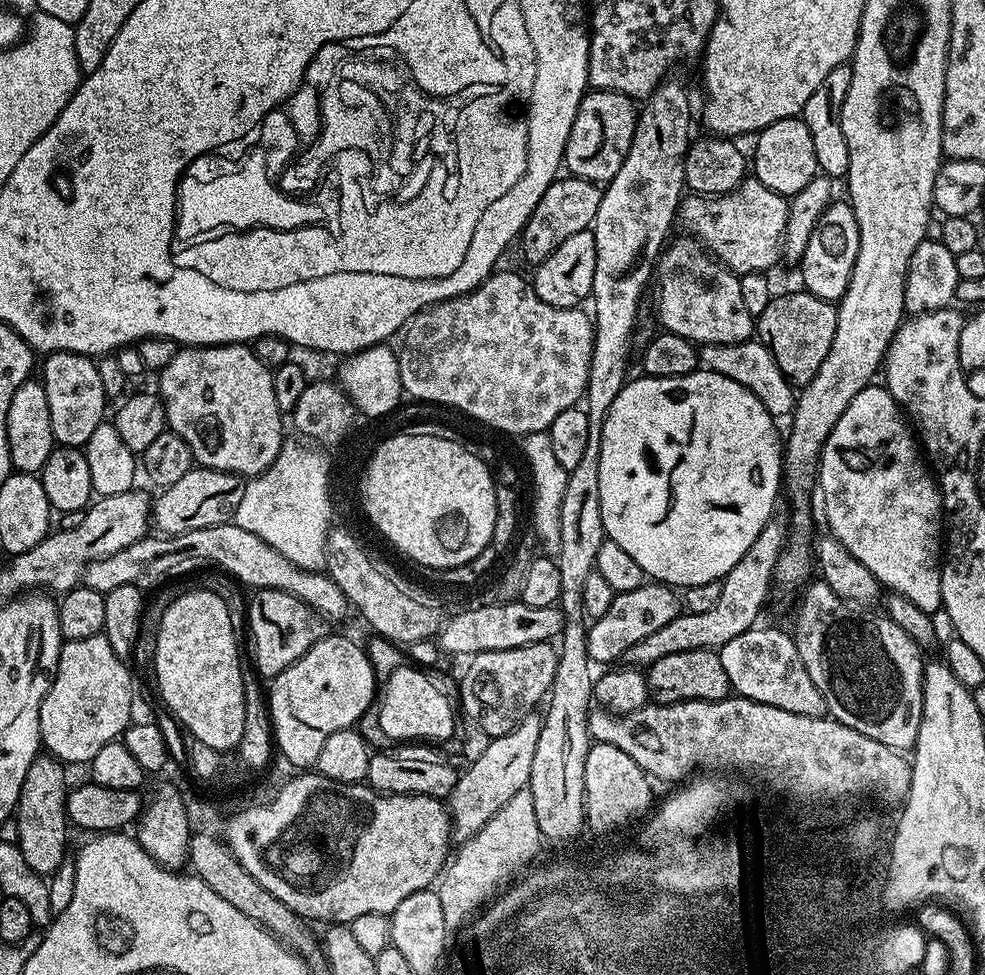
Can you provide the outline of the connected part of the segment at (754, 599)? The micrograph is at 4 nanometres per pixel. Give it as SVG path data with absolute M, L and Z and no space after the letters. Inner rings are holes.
M780 514L773 515L771 520L766 522L762 534L754 538L750 550L742 554L738 566L724 575L722 581L724 589L722 598L712 609L706 610L706 614L694 614L688 612L675 616L662 630L642 638L642 642L634 642L630 650L622 657L625 665L647 670L658 662L658 658L666 658L666 654L682 654L686 650L718 650L730 638L738 638L746 630L750 630L757 623L760 611L768 604L768 595L772 592L774 577L776 574L776 563L782 554L784 545L788 542L790 535L790 524Z

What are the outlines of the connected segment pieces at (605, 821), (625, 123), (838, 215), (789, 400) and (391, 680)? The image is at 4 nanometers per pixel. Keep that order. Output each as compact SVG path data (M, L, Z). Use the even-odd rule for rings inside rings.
M593 743L586 754L584 814L587 831L616 832L627 824L643 821L653 811L653 781L623 750L613 744Z
M589 91L578 104L564 151L565 169L584 180L607 184L622 166L634 140L637 105L620 92Z
M833 202L824 209L822 218L818 218L818 226L810 234L810 242L806 242L806 250L798 262L800 280L803 291L814 294L829 302L839 302L850 286L850 274L854 274L854 258L858 258L858 218L854 214L851 203Z
M753 338L737 344L705 344L699 349L700 363L707 371L717 372L726 378L734 378L740 388L745 388L748 394L755 398L757 404L774 418L791 417L796 406L797 393L794 386L778 370L778 362L774 362L774 354L759 339Z
M416 666L396 668L388 676L388 681L383 681L382 691L378 696L380 706L380 731L385 737L392 740L448 740L458 728L458 716L455 716L454 707L442 698L442 693L430 682L426 671Z

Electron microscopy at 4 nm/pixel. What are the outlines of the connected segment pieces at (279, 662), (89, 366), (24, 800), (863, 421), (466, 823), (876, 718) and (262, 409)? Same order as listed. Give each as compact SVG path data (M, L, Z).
M261 588L248 604L247 631L252 632L252 644L256 647L254 663L261 677L277 676L286 666L298 662L314 642L326 635L326 621L309 604L285 592L273 588Z
M50 352L43 360L42 383L46 390L46 402L50 402L52 439L57 445L66 448L83 449L90 434L94 434L94 430L98 430L98 426L106 420L104 416L106 397L96 360L91 356L73 352Z
M41 754L30 762L30 770L26 770L26 782L22 782L22 794L16 804L15 820L18 824L18 845L26 863L30 869L37 872L40 877L50 878L62 866L62 862L69 855L68 853L68 793L70 783L65 765L61 764L55 756Z
M873 382L850 398L850 404L835 424L820 453L817 483L824 500L829 533L838 538L838 542L842 542L842 546L846 546L846 550L850 550L850 554L854 554L854 558L858 558L858 562L862 562L862 566L866 566L866 570L870 570L870 574L874 574L874 578L878 578L880 585L888 592L897 592L902 594L902 598L910 598L918 610L926 610L929 614L939 613L942 608L940 486L922 455L913 429L906 423L905 413L887 387Z
M530 714L518 726L514 726L514 730L491 737L478 760L469 763L464 768L465 772L457 775L454 790L446 797L446 807L452 817L453 841L463 842L478 834L478 830L482 830L482 826L486 826L486 822L490 822L490 818L494 818L494 814L498 814L498 810L502 810L502 806L514 798L514 794L529 787L541 721L539 715Z
M813 579L804 590L800 596L800 605L796 608L794 639L798 654L810 678L814 678L814 686L818 686L824 699L824 707L830 713L831 719L842 722L866 734L866 738L874 738L891 748L915 749L918 726L922 722L926 663L925 657L920 657L921 645L915 644L910 634L906 634L906 630L902 630L902 626L895 624L883 611L872 612L876 610L868 606L850 604L847 600L838 598L838 594L834 594L834 590L830 590L824 580Z
M212 344L209 348L184 346L160 369L158 395L166 410L168 428L190 446L193 461L199 467L251 478L266 471L274 458L278 458L280 448L286 443L286 420L274 399L272 374L273 369L258 362L248 344Z

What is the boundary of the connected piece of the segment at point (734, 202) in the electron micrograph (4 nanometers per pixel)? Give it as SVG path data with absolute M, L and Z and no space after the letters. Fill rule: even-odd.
M745 178L734 190L721 196L698 196L688 194L680 202L678 220L684 223L689 237L695 238L711 255L715 256L724 267L734 273L747 272L767 273L782 256L786 218L788 217L788 200L780 196L770 186L762 186L762 182L755 178Z

